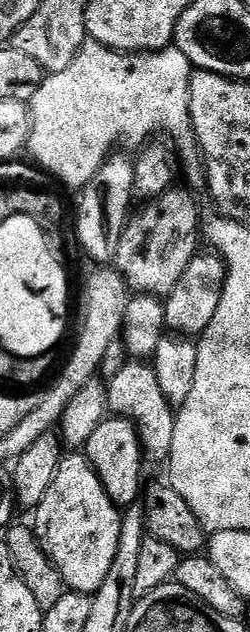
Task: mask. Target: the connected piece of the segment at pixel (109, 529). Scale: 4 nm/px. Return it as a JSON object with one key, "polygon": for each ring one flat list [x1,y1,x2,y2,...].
{"polygon":[[72,451,61,456,54,483,50,483,46,499,34,511,34,528,42,551,58,567,58,575,62,575,71,592,95,595,102,583,106,583,118,551,121,516,121,510,106,495,102,479,98,479,83,452]]}

